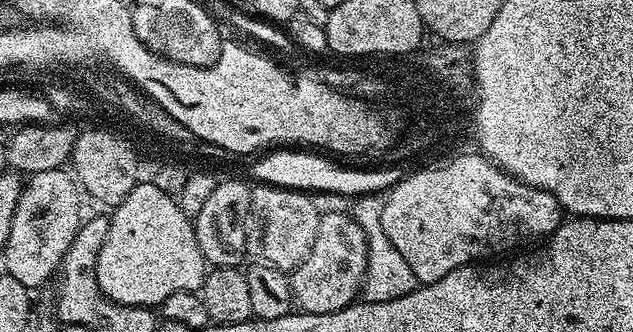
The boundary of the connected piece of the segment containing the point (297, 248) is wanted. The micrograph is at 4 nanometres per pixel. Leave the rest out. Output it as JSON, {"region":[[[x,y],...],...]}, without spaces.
{"region":[[[257,185],[252,188],[249,192],[249,212],[247,213],[247,245],[249,246],[248,254],[252,256],[254,260],[270,263],[275,269],[284,271],[286,273],[292,273],[295,268],[297,268],[301,262],[307,257],[307,253],[311,253],[311,245],[315,245],[315,233],[319,229],[319,221],[322,217],[322,212],[317,211],[317,207],[312,203],[310,196],[303,191],[289,190],[285,187],[279,186],[266,186]]]}

